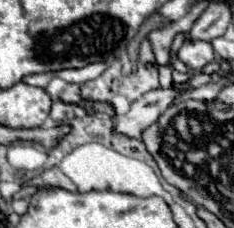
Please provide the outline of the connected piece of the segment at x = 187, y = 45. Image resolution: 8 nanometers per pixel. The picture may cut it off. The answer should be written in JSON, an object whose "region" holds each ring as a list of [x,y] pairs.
{"region":[[[185,39],[185,43],[177,51],[177,57],[191,69],[203,69],[207,63],[215,61],[215,51],[207,41]]]}

